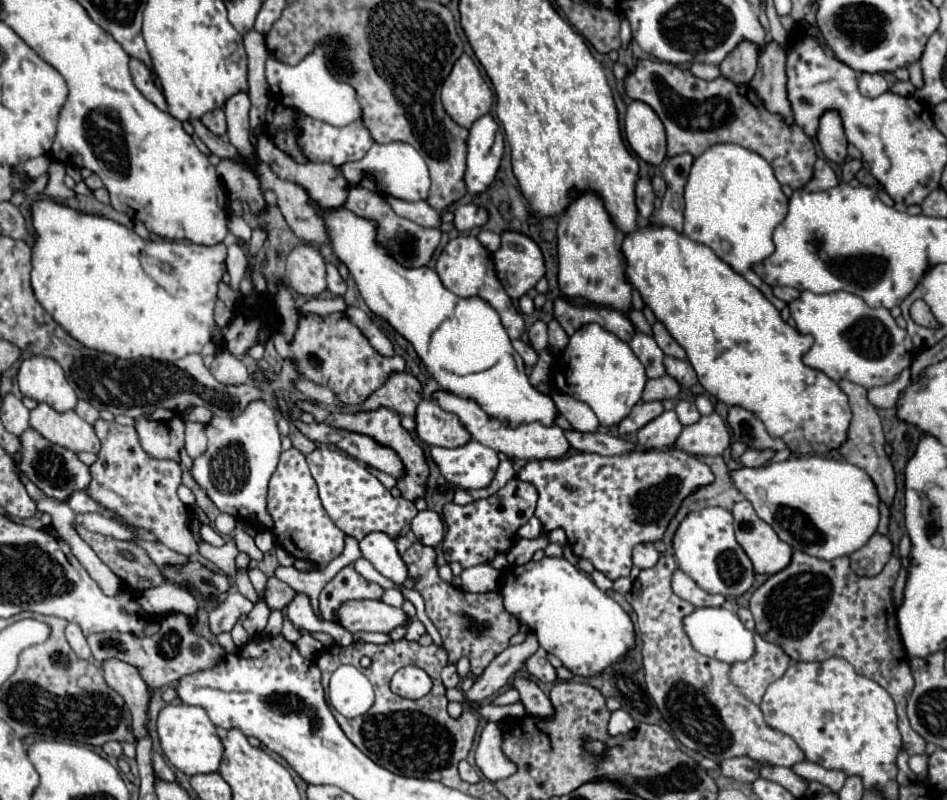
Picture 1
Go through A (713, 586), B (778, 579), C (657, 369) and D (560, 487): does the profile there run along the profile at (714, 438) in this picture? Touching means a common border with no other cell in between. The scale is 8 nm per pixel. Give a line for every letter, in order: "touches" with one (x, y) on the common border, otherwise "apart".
A: apart
B: apart
C: apart
D: touches (685, 451)

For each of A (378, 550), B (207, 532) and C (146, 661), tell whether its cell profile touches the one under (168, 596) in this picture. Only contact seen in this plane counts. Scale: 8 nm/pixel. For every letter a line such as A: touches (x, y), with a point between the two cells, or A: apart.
A: apart
B: apart
C: touches (177, 612)

